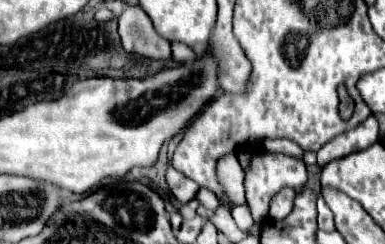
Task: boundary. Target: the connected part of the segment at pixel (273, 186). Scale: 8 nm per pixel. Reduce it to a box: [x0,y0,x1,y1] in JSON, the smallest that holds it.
[246,153,304,221]

